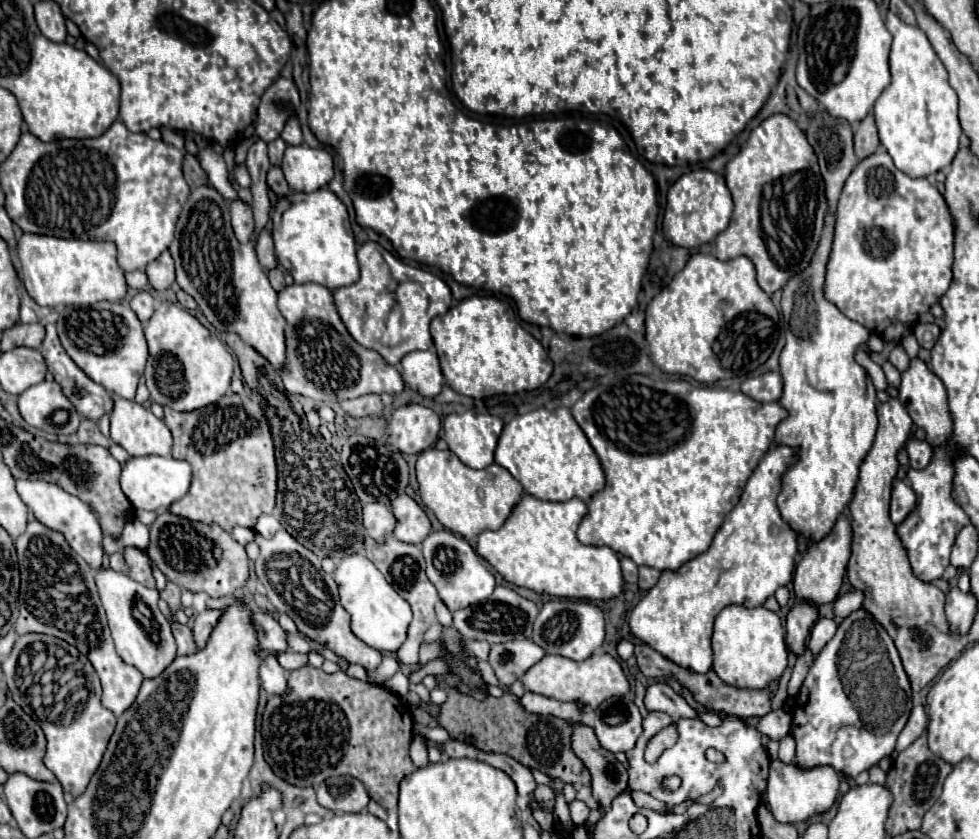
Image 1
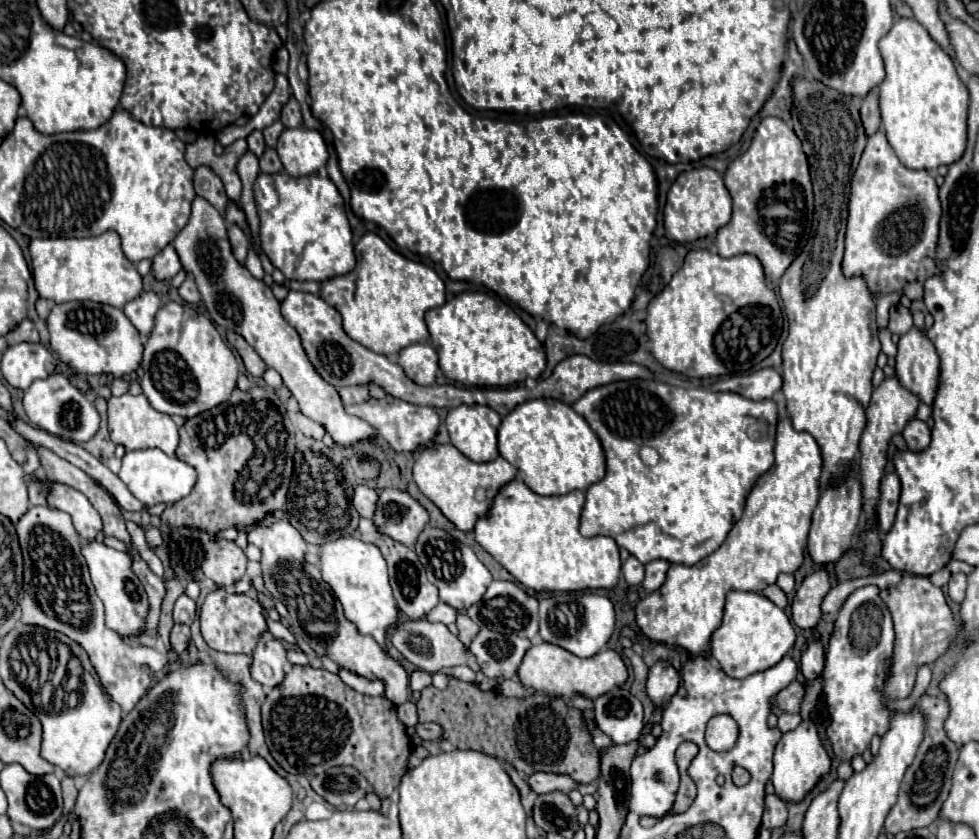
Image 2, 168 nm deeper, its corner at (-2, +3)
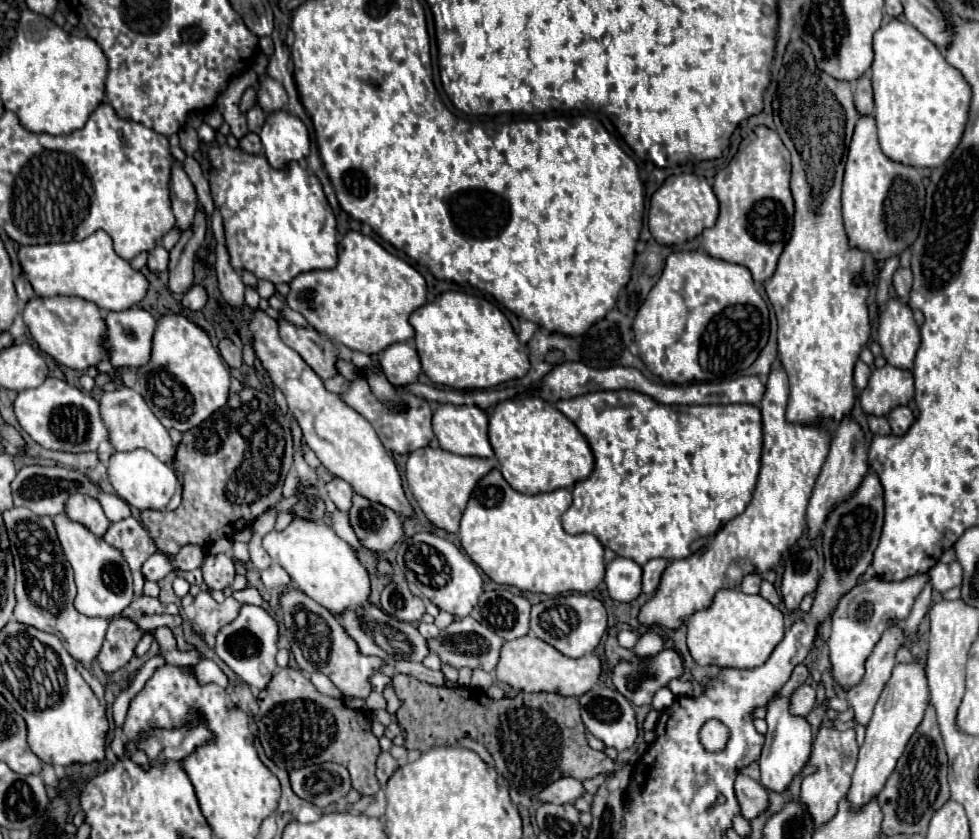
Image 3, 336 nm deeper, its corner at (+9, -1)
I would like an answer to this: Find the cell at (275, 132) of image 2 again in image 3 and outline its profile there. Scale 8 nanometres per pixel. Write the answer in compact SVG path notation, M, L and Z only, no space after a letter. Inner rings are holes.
M255 106L247 112L247 126L251 132L259 134L261 132L261 124L265 124L265 112L261 110L261 106Z

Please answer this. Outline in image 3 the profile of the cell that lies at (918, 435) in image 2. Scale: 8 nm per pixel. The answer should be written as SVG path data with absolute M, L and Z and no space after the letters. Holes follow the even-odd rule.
M907 406L895 408L887 418L889 418L891 430L893 430L895 436L903 436L913 426L913 422L915 422L915 416L913 416L913 412Z

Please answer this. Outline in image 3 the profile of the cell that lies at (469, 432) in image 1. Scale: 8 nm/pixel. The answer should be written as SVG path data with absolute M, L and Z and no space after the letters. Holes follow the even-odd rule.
M441 404L433 412L433 432L439 446L447 452L493 458L487 438L487 414L477 406Z

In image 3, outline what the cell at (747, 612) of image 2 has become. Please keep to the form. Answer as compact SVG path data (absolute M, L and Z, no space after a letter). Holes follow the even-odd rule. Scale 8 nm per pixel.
M719 590L713 598L713 604L709 610L697 612L691 618L687 618L687 646L693 656L693 660L699 666L719 666L719 668L739 668L739 670L751 670L767 662L775 646L783 640L783 614L779 608L769 604L759 594L749 596L741 590Z

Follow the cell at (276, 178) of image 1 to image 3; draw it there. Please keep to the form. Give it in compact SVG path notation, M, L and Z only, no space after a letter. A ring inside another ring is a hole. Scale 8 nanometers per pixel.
M249 132L249 134L239 142L239 146L241 146L243 152L247 152L247 154L253 154L253 156L263 154L263 144L261 144L261 140L259 140L257 134L251 134L251 132Z

